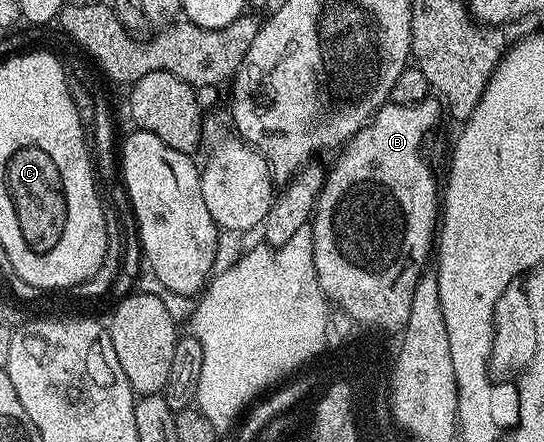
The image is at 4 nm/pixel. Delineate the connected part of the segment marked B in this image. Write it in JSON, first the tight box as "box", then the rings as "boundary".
{"box":[310,97,442,332],"boundary":[[[429,97],[423,99],[422,101],[418,101],[412,107],[407,107],[406,105],[398,105],[397,103],[389,102],[387,105],[380,108],[377,111],[376,116],[370,120],[367,125],[354,136],[350,142],[344,146],[344,148],[339,152],[338,158],[340,160],[337,161],[336,164],[333,165],[332,171],[331,167],[330,170],[324,176],[324,187],[320,191],[320,196],[316,198],[316,210],[312,212],[310,226],[312,229],[312,240],[314,241],[314,269],[316,270],[316,276],[318,277],[318,285],[324,290],[324,298],[331,301],[333,304],[336,303],[338,306],[341,307],[342,310],[345,311],[346,314],[349,315],[350,318],[353,319],[356,323],[361,323],[364,327],[369,327],[372,331],[396,331],[399,332],[405,325],[408,323],[408,318],[410,317],[410,305],[414,305],[414,289],[418,285],[418,281],[420,280],[420,276],[425,274],[426,268],[424,267],[427,265],[429,266],[430,263],[430,256],[433,254],[434,251],[434,236],[437,234],[438,231],[438,212],[441,210],[442,207],[442,195],[441,192],[438,190],[438,183],[436,187],[436,175],[432,172],[432,167],[430,164],[424,160],[424,138],[427,137],[428,134],[431,133],[432,130],[435,129],[436,126],[440,123],[440,109],[442,113],[442,103],[439,98],[436,97]]]}

